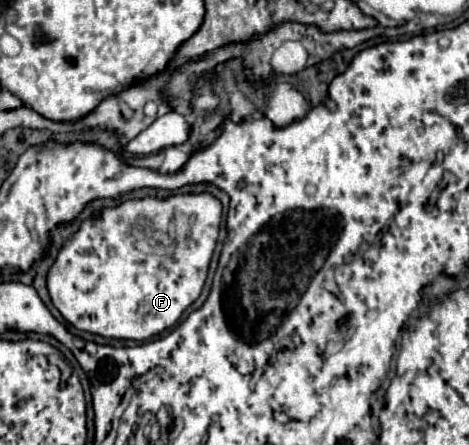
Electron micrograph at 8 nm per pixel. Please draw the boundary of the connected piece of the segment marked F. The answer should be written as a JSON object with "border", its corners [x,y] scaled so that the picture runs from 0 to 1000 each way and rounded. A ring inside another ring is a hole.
{"border":[[[443,431],[269,449],[243,467],[217,467],[213,485],[171,499],[166,521],[136,544],[115,593],[102,602],[98,643],[111,683],[158,737],[222,760],[309,766],[341,751],[345,742],[367,737],[388,701],[426,665],[461,553],[469,494],[473,458]]]}

